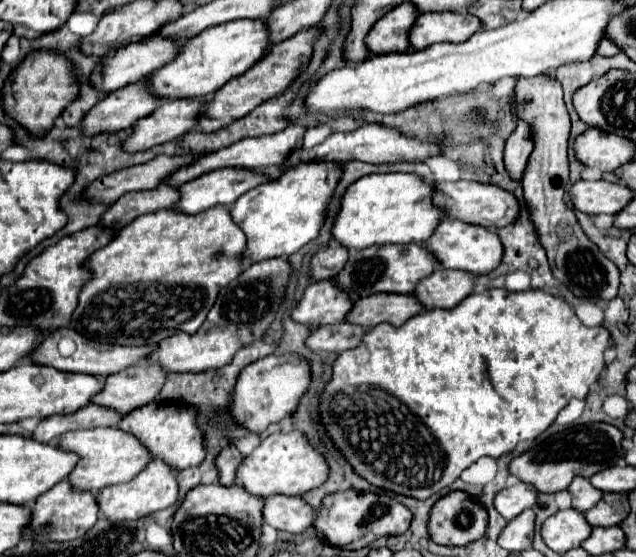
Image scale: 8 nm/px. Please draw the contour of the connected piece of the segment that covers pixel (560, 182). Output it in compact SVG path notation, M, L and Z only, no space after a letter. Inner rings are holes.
M540 74L534 78L518 76L514 86L512 104L520 108L520 120L532 128L534 150L530 154L528 168L522 178L522 190L530 220L536 228L538 240L546 250L546 256L552 266L554 278L564 284L576 298L602 298L612 300L618 296L620 272L616 266L600 252L600 248L588 240L580 228L576 214L564 202L564 192L570 182L568 170L568 134L570 118L562 100L562 86L554 76ZM596 276L596 284L594 284Z

